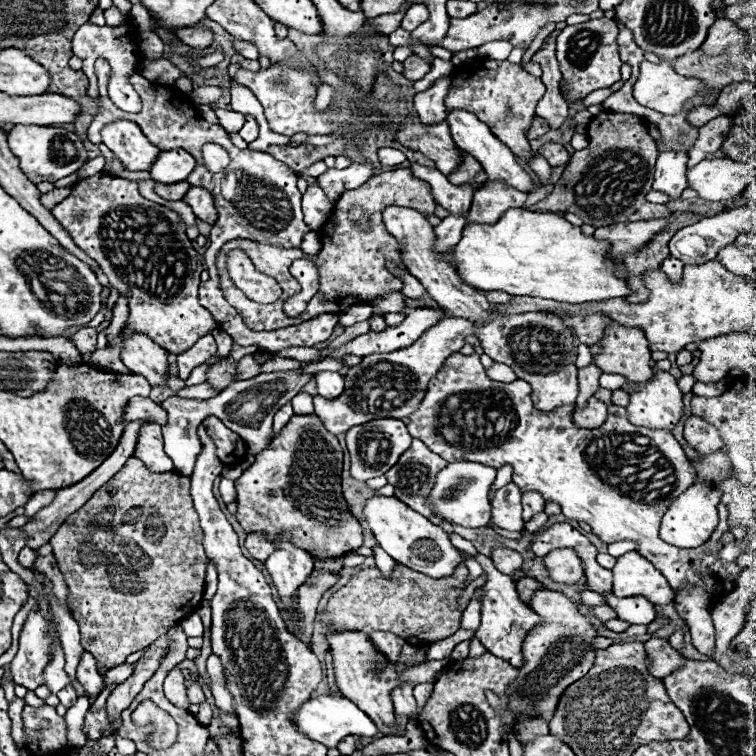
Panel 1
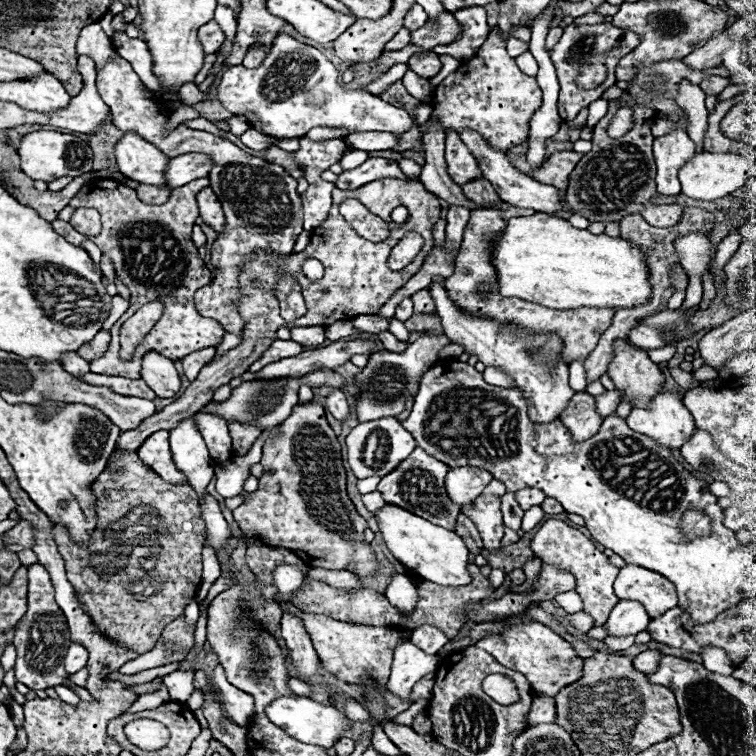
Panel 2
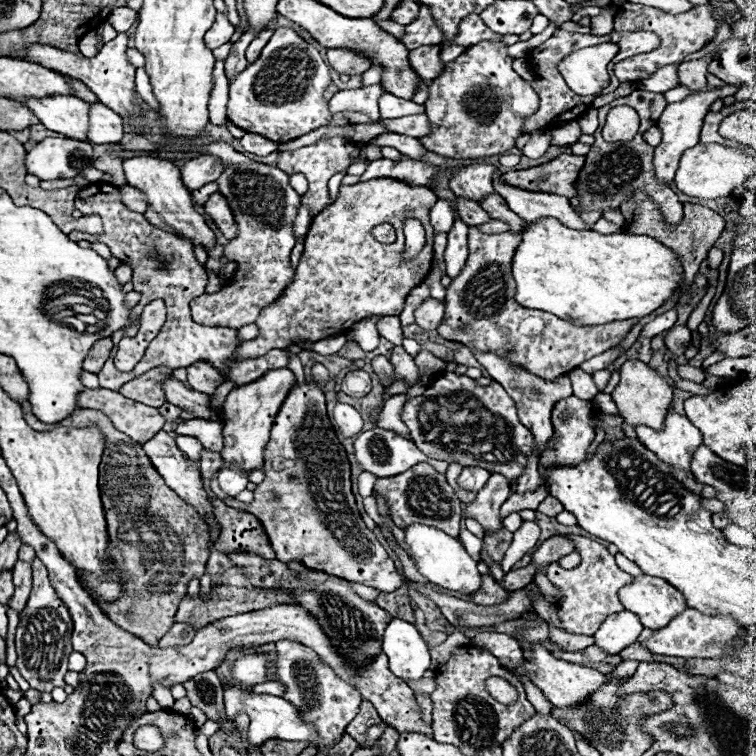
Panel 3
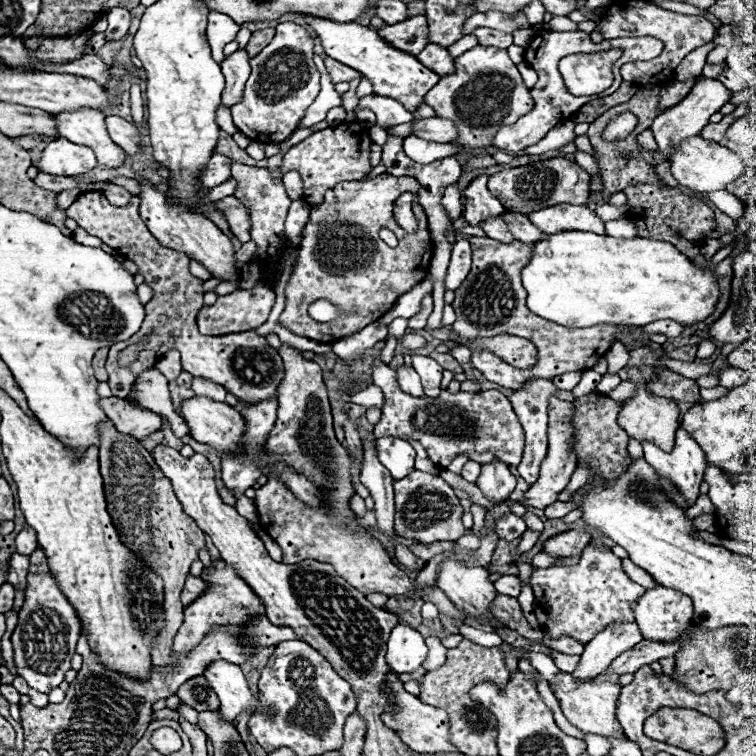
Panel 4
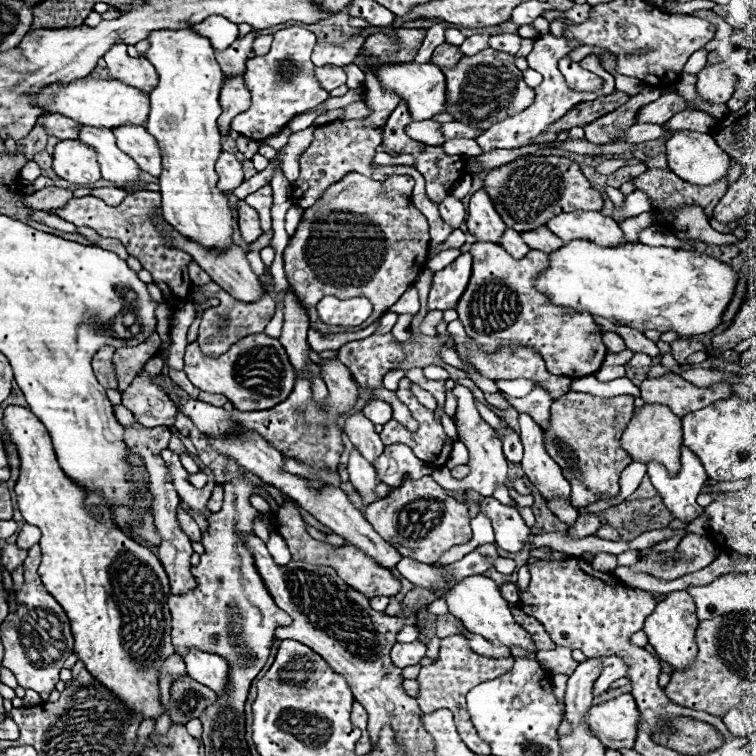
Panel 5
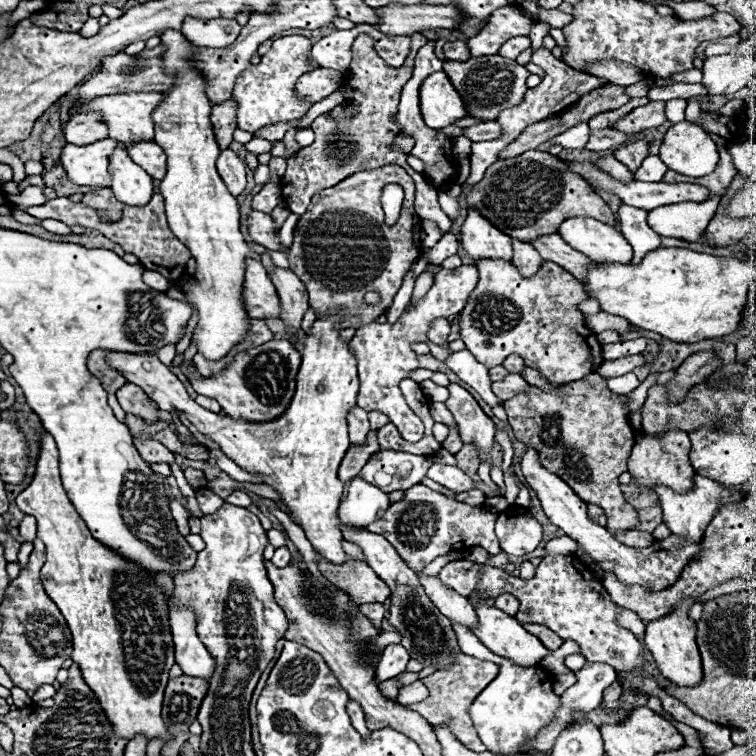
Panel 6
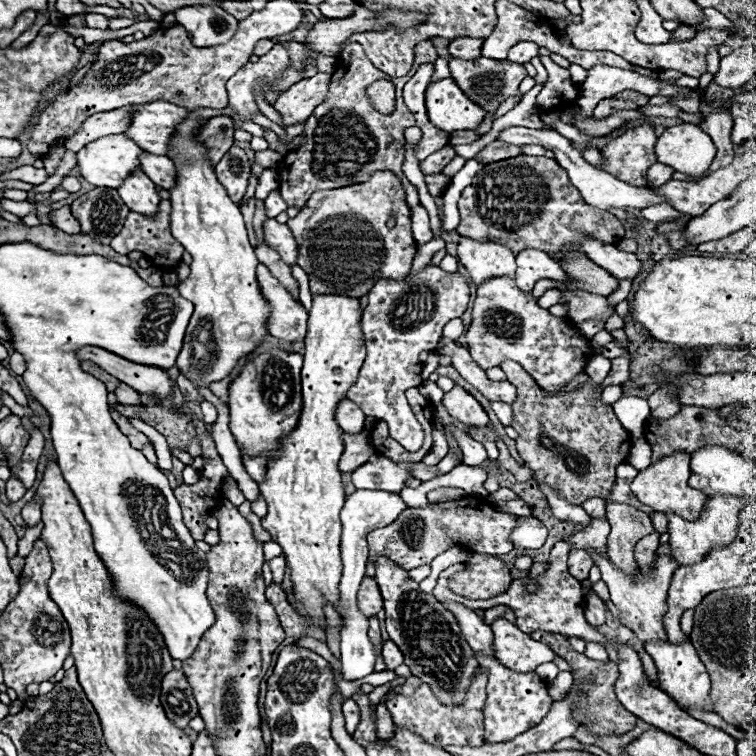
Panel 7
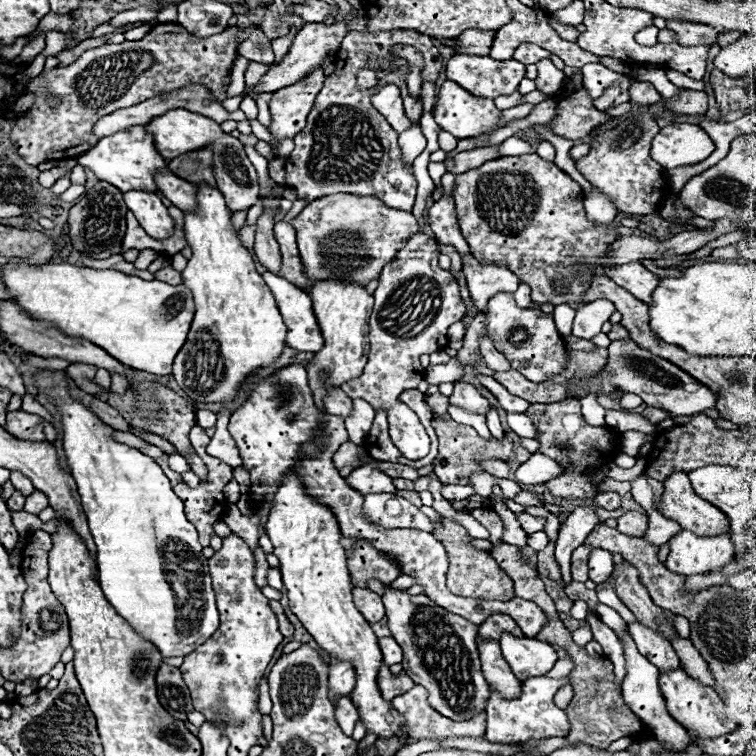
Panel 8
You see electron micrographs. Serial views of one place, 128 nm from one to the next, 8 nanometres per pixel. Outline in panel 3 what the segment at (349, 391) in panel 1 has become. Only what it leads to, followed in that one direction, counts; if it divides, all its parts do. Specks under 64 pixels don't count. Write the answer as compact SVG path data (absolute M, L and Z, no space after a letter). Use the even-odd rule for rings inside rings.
M376 356L376 358L372 360L372 368L374 368L374 372L376 372L376 376L378 376L378 378L388 376L392 382L396 382L396 376L394 376L394 366L390 364L390 360L388 360L386 356Z

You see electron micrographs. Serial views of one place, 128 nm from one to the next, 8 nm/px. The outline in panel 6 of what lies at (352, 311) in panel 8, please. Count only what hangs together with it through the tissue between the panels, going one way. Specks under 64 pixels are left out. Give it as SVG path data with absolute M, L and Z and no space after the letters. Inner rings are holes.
M336 310L328 314L328 318L318 318L310 332L306 332L302 366L298 370L292 404L280 418L262 424L238 422L230 416L214 414L198 406L188 396L184 384L156 356L106 352L108 364L120 372L126 382L138 384L142 390L146 390L160 410L180 410L180 416L186 416L198 428L198 432L218 442L222 452L242 470L262 474L262 484L268 484L278 492L278 500L288 508L292 522L306 532L314 552L336 566L346 558L340 546L342 532L338 520L338 504L342 500L344 482L338 478L338 466L350 448L346 412L356 406L360 388L356 356L350 352L348 342L344 342L340 336L344 330L340 324L342 316L344 312Z

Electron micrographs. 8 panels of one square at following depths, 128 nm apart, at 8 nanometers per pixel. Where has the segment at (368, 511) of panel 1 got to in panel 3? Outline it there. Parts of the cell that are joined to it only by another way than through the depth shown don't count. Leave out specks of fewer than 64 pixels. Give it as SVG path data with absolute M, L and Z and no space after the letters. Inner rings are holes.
M412 524L406 530L406 544L410 546L410 552L416 558L416 566L420 570L420 574L424 574L428 582L432 582L436 586L442 586L446 590L464 594L464 596L478 592L478 588L482 586L480 572L478 572L478 562L472 560L466 554L466 550L462 548L458 538L452 538L452 536L432 528L432 526Z

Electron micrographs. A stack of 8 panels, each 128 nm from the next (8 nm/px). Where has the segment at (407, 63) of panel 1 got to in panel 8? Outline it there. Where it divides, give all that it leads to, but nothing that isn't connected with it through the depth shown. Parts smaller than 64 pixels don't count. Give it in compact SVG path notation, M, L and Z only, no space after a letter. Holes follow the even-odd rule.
M470 28L470 32L462 32L462 36L456 38L460 44L458 52L460 54L470 54L470 56L486 56L492 48L496 32L482 32L478 28Z

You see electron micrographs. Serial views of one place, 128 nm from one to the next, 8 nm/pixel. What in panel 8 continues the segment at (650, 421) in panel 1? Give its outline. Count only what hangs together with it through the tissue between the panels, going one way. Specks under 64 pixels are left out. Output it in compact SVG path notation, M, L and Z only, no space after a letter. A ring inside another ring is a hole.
M682 530L670 540L670 556L666 568L674 574L702 574L716 572L722 564L728 564L734 558L734 546L730 534L716 538L700 538L692 532Z

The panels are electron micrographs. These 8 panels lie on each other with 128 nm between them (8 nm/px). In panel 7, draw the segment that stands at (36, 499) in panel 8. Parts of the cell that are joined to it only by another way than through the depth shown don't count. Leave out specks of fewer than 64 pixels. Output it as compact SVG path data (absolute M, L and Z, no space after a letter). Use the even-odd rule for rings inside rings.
M30 500L30 502L22 508L22 518L26 520L28 528L32 528L34 524L40 522L40 518L42 518L40 506L42 506L42 500Z

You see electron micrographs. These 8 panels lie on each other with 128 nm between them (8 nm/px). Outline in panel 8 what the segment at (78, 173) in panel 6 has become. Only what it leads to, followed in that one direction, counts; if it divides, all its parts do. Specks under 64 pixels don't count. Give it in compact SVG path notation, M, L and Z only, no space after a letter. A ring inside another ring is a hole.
M132 126L128 130L120 130L112 136L102 138L96 144L96 148L78 156L78 164L82 164L84 168L90 168L98 176L98 180L110 182L112 186L120 188L122 192L128 192L134 188L158 192L154 176L158 172L168 170L168 162L158 154L156 144L154 144L154 136L152 136L152 132L146 130L146 126Z

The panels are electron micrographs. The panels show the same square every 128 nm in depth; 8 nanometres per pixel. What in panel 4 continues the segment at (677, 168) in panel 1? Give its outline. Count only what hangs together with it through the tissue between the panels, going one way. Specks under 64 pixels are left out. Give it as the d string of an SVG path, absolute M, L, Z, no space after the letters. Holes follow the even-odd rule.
M700 78L698 84L694 84L694 88L690 90L690 94L680 100L676 106L668 108L666 112L662 112L660 116L654 118L654 124L650 124L650 132L654 134L656 142L658 142L658 150L664 154L666 160L670 160L670 156L674 154L676 146L680 144L680 140L696 136L702 132L702 128L708 124L708 118L718 112L726 102L730 102L732 92L720 82L720 80L712 80L712 78Z

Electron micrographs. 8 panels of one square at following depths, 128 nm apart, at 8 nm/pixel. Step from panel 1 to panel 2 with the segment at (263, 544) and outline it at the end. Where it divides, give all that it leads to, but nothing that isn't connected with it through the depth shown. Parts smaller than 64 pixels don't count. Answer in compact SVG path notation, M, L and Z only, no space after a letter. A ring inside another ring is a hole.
M248 546L246 550L246 568L256 576L256 580L272 580L270 570L278 564L300 564L300 558L282 548L268 548L268 546Z

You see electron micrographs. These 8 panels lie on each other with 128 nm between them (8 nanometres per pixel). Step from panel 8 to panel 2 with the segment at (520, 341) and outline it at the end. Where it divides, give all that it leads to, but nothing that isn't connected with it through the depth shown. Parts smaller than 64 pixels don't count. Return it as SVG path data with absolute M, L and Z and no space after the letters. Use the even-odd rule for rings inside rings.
M480 206L474 212L470 212L470 222L464 230L462 248L456 256L454 276L444 280L444 288L448 290L450 300L454 300L454 304L458 304L462 312L474 312L476 316L490 316L500 324L530 328L530 332L554 332L564 340L562 362L570 364L574 360L584 360L596 348L602 332L612 324L614 310L594 308L594 310L564 312L564 310L550 310L540 304L524 302L518 298L504 298L498 288L498 278L494 276L494 264L490 264L490 256L494 250L494 240L490 240L490 236L506 228L506 222L502 220L502 212L504 208L480 208Z

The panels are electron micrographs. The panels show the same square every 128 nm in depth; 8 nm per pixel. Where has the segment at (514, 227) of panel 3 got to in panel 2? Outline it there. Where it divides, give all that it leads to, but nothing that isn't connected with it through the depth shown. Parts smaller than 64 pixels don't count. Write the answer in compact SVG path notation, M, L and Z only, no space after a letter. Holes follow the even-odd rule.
M474 180L474 182L468 182L462 186L464 194L468 200L476 202L478 206L484 206L484 208L494 208L498 204L502 204L502 200L498 198L498 194L494 192L492 184L488 180Z

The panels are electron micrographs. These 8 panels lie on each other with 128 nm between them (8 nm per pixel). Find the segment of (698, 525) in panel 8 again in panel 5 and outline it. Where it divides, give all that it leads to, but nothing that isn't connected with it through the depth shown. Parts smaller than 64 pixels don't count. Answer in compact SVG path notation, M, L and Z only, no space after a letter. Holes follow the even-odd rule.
M644 404L644 408L630 420L626 432L622 434L622 448L626 448L632 460L644 464L664 464L670 476L674 476L674 472L678 472L678 452L682 452L682 420L666 406Z

